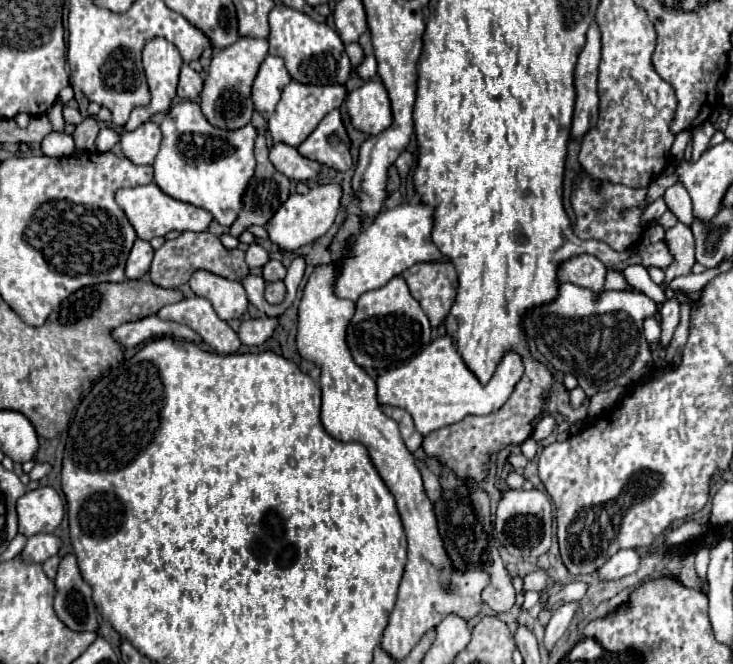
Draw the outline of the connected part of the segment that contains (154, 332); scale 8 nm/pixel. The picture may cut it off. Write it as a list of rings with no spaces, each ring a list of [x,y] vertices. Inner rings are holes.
[[[156,315],[144,317],[140,321],[124,323],[124,325],[116,327],[112,331],[112,335],[124,347],[136,347],[136,345],[140,345],[148,339],[164,337],[164,335],[170,335],[170,337],[176,337],[176,339],[186,339],[186,341],[192,341],[192,343],[202,343],[202,337],[196,331],[192,331],[190,327],[174,323],[174,321],[162,321]]]

